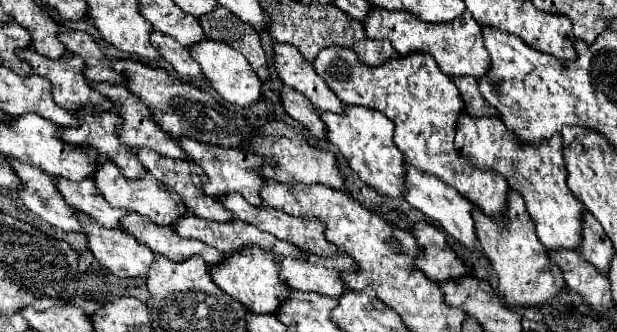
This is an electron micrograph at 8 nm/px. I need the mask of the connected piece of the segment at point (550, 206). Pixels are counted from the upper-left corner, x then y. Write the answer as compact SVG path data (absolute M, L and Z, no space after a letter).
M461 113L457 119L457 135L455 149L471 159L477 167L487 167L499 171L511 189L515 189L527 203L527 213L535 225L535 233L539 241L547 249L577 249L579 247L579 215L583 213L583 205L567 187L567 169L561 151L561 135L555 133L551 139L545 139L537 145L523 143L515 139L515 135L503 125L499 117L469 117Z

